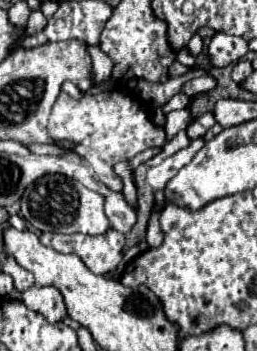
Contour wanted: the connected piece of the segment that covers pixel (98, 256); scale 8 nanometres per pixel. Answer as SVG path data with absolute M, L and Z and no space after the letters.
M109 228L101 236L41 234L41 242L63 254L77 254L93 274L107 274L119 266L125 252L125 236Z

